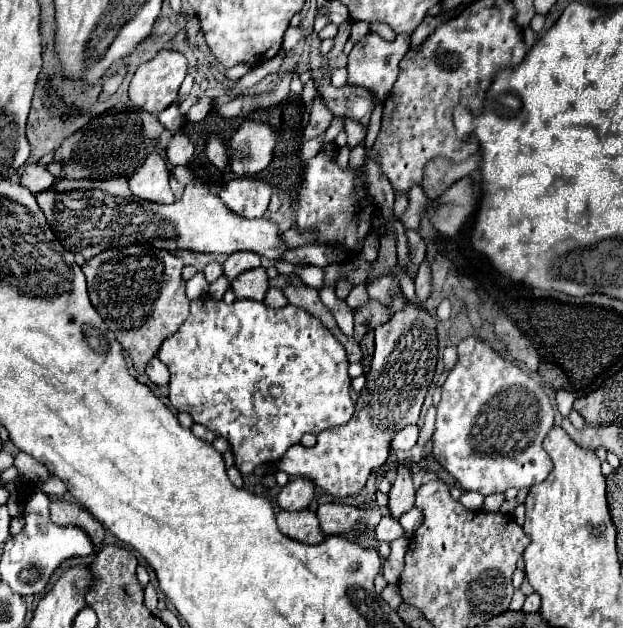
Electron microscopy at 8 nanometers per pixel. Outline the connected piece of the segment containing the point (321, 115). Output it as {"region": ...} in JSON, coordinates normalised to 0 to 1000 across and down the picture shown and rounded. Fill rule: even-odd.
{"region":[[[514,153],[504,156],[504,166],[501,166],[501,178],[498,178],[498,194],[488,207],[488,220],[498,223],[498,220],[507,220],[514,213],[520,213],[520,207],[530,201],[533,194],[533,182],[526,178],[526,172],[517,166]]]}

